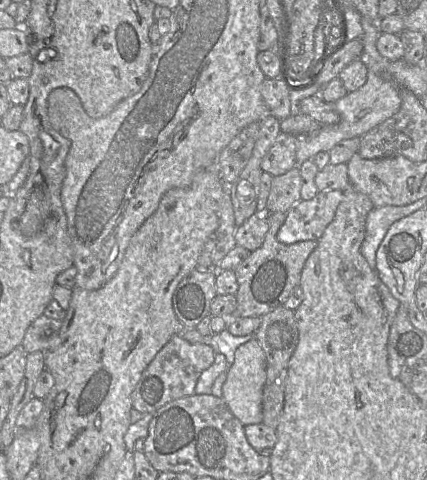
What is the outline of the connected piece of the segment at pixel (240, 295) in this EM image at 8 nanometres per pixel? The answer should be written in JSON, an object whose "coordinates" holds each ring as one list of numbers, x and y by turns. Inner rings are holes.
{"coordinates":[[268,212,269,230,265,236,262,246,252,252,240,263,234,273,238,282,238,290,235,294,237,299,237,307,232,317,262,317,265,314,273,311,277,307,283,306,290,296,294,287,299,286,301,273,306,260,318,245,317,240,300,241,293,244,284,244,277,239,277,234,286,220,284,212]]}

